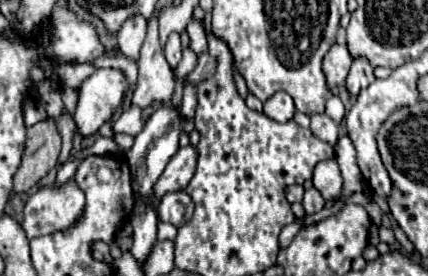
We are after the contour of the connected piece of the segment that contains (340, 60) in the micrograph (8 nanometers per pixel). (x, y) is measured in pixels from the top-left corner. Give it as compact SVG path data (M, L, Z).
M333 44L329 48L329 52L323 58L323 72L325 72L329 88L337 88L337 86L345 84L351 62L353 62L353 58L347 50L347 44Z

